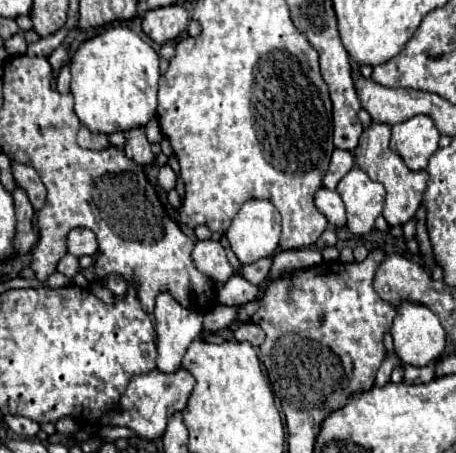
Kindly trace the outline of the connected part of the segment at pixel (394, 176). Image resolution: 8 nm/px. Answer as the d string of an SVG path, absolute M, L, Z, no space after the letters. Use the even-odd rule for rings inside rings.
M372 123L368 129L364 129L360 143L354 149L354 155L356 155L356 165L362 171L366 171L366 175L372 181L378 181L384 185L386 205L384 205L382 215L390 227L396 227L396 225L408 223L416 215L416 209L422 203L422 195L424 195L424 189L428 183L428 173L426 171L412 171L404 165L400 155L396 155L396 151L392 151L388 147L388 129L390 127L384 127L384 123Z

